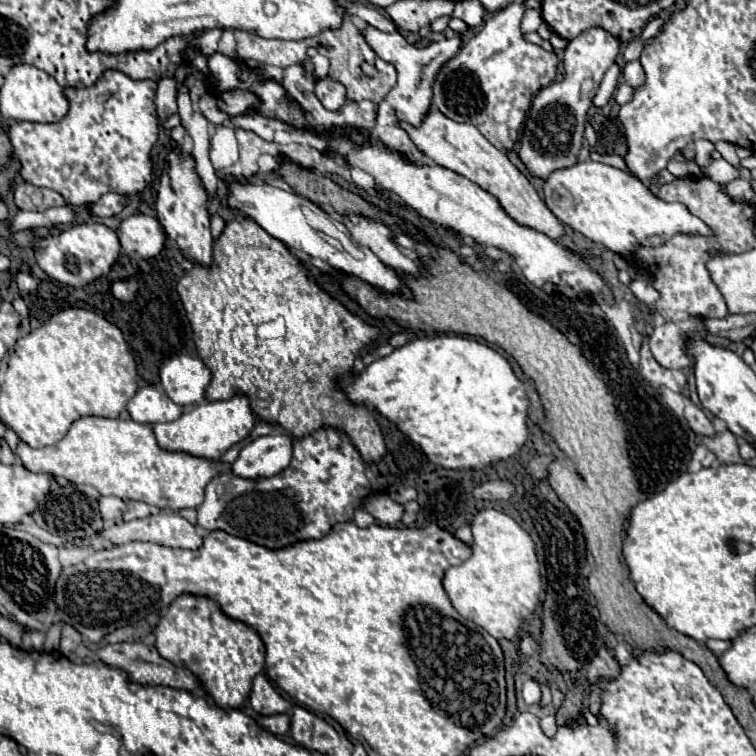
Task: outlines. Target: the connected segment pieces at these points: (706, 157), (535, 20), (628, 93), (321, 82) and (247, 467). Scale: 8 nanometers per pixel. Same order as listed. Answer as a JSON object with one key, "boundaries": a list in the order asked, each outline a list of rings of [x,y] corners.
{"boundaries":[[[[700,139],[700,141],[694,143],[694,149],[696,149],[696,163],[700,167],[706,167],[712,161],[710,153],[714,151],[714,145],[710,141],[706,141],[706,139]]],[[[528,9],[526,13],[524,13],[524,17],[522,17],[522,33],[530,33],[530,31],[536,31],[540,25],[544,23],[544,19],[542,19],[542,13],[540,13],[540,9]]],[[[620,83],[615,92],[614,99],[618,105],[624,105],[624,103],[628,103],[632,99],[632,95],[634,95],[634,89],[628,83]]],[[[324,77],[324,79],[316,79],[316,87],[314,87],[314,93],[316,97],[320,99],[320,103],[330,109],[330,111],[336,111],[344,105],[346,101],[346,89],[342,83],[330,79],[330,77]]],[[[270,433],[248,443],[232,463],[232,473],[244,479],[272,477],[288,467],[292,439],[286,433]]]]}

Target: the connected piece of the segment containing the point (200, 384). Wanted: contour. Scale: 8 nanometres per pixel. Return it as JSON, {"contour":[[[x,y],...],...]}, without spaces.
{"contour":[[[176,355],[162,363],[160,383],[164,393],[178,405],[190,405],[204,401],[206,387],[212,379],[208,367],[190,355]]]}

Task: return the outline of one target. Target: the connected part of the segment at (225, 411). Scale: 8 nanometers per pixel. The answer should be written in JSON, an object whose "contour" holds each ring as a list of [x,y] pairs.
{"contour":[[[234,395],[230,401],[204,401],[190,413],[182,413],[176,421],[156,423],[156,441],[164,451],[188,453],[192,457],[204,457],[208,461],[218,461],[234,443],[242,441],[254,427],[254,413],[250,411],[248,399],[244,395]]]}

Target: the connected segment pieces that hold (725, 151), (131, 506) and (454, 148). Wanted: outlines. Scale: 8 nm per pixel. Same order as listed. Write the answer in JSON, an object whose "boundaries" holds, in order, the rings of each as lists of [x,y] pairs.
{"boundaries":[[[[716,141],[714,145],[716,145],[716,151],[720,151],[722,157],[724,157],[728,163],[732,163],[732,165],[738,167],[738,161],[740,161],[740,159],[736,157],[736,151],[734,151],[734,145],[732,145],[732,143],[728,143],[728,141]]],[[[128,501],[128,509],[124,513],[124,519],[126,521],[132,521],[132,519],[144,519],[144,517],[150,517],[150,515],[158,515],[160,509],[150,506],[140,501]]],[[[430,107],[430,111],[426,113],[426,119],[422,119],[422,123],[418,127],[410,127],[408,123],[398,123],[398,125],[402,129],[406,129],[412,143],[434,163],[478,183],[484,191],[490,191],[502,203],[504,211],[520,225],[546,233],[552,239],[560,239],[564,235],[562,223],[546,207],[546,203],[538,197],[536,189],[528,183],[528,179],[510,163],[506,153],[496,149],[474,125],[454,123],[452,119],[448,119],[434,107]]]]}

